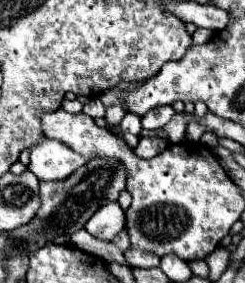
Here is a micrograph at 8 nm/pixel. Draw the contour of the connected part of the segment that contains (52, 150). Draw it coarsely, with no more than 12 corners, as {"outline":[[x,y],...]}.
{"outline":[[44,139],[28,169],[38,181],[62,181],[86,161],[66,145]]}

